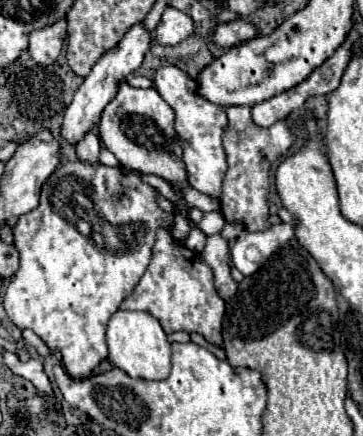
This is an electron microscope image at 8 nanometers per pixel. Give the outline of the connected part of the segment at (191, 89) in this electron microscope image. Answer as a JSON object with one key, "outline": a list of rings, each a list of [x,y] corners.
{"outline":[[[165,66],[157,70],[155,76],[155,88],[161,94],[161,98],[175,110],[175,130],[183,144],[183,156],[189,172],[189,184],[193,188],[201,190],[203,194],[211,196],[213,200],[221,198],[221,182],[227,170],[225,162],[225,150],[221,144],[221,132],[227,124],[225,108],[219,104],[213,104],[197,94],[197,84],[193,78],[185,76],[177,66]]]}

